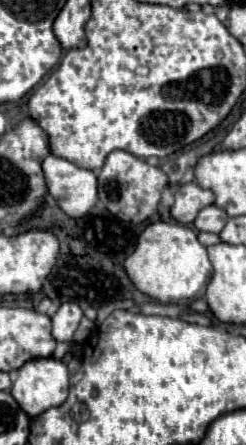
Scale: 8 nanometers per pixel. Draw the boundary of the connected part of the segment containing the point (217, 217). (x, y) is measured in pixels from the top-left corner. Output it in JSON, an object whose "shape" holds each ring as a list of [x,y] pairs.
{"shape":[[[211,204],[211,206],[205,206],[205,208],[197,214],[197,218],[195,218],[193,224],[195,224],[197,230],[219,234],[219,232],[223,230],[223,226],[225,226],[227,220],[229,220],[229,216],[225,214],[225,210],[221,210],[221,208],[217,208],[215,204]]]}

